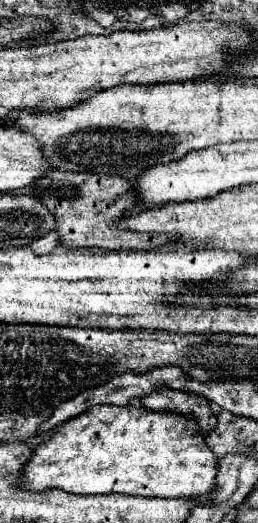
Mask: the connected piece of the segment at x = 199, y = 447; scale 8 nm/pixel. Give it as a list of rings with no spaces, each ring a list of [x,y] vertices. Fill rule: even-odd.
[[[95,405],[79,417],[73,417],[55,427],[53,437],[39,443],[33,449],[31,459],[21,471],[21,489],[25,491],[47,491],[63,489],[79,495],[143,495],[143,497],[195,497],[209,493],[217,475],[217,457],[207,447],[203,433],[195,421],[189,421],[175,413],[155,413],[145,407],[121,407],[117,405]]]

